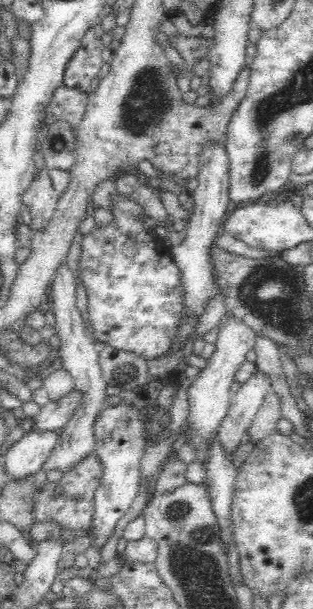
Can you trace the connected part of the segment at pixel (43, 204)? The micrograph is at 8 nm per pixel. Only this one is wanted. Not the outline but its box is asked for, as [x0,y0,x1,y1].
[21,167,60,230]

